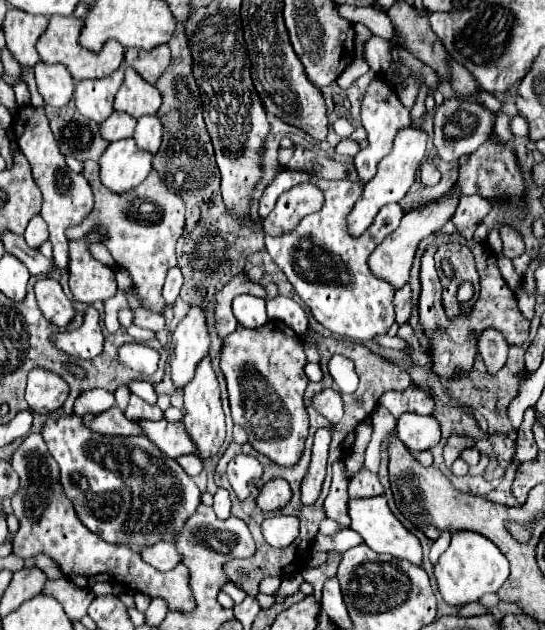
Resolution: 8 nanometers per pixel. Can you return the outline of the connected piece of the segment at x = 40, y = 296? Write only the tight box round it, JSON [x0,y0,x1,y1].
[35,279,73,327]

